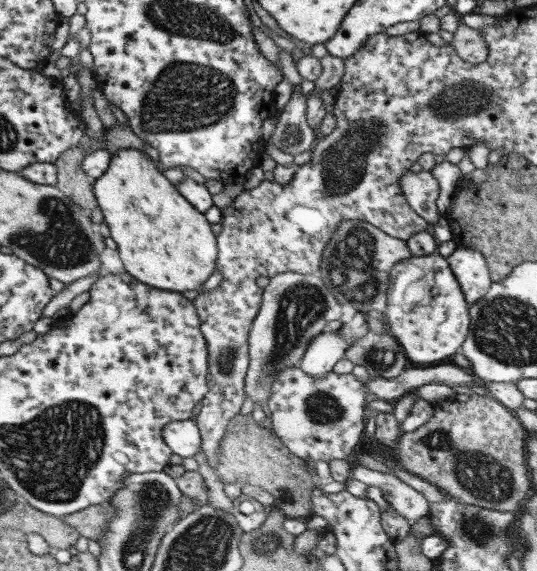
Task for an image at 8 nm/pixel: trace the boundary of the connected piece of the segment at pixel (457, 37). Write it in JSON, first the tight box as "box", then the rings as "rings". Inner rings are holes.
{"box":[449,21,487,64],"rings":[[[460,21],[453,32],[453,41],[449,45],[467,62],[479,64],[487,58],[487,48],[480,34],[480,29],[471,29]]]}

